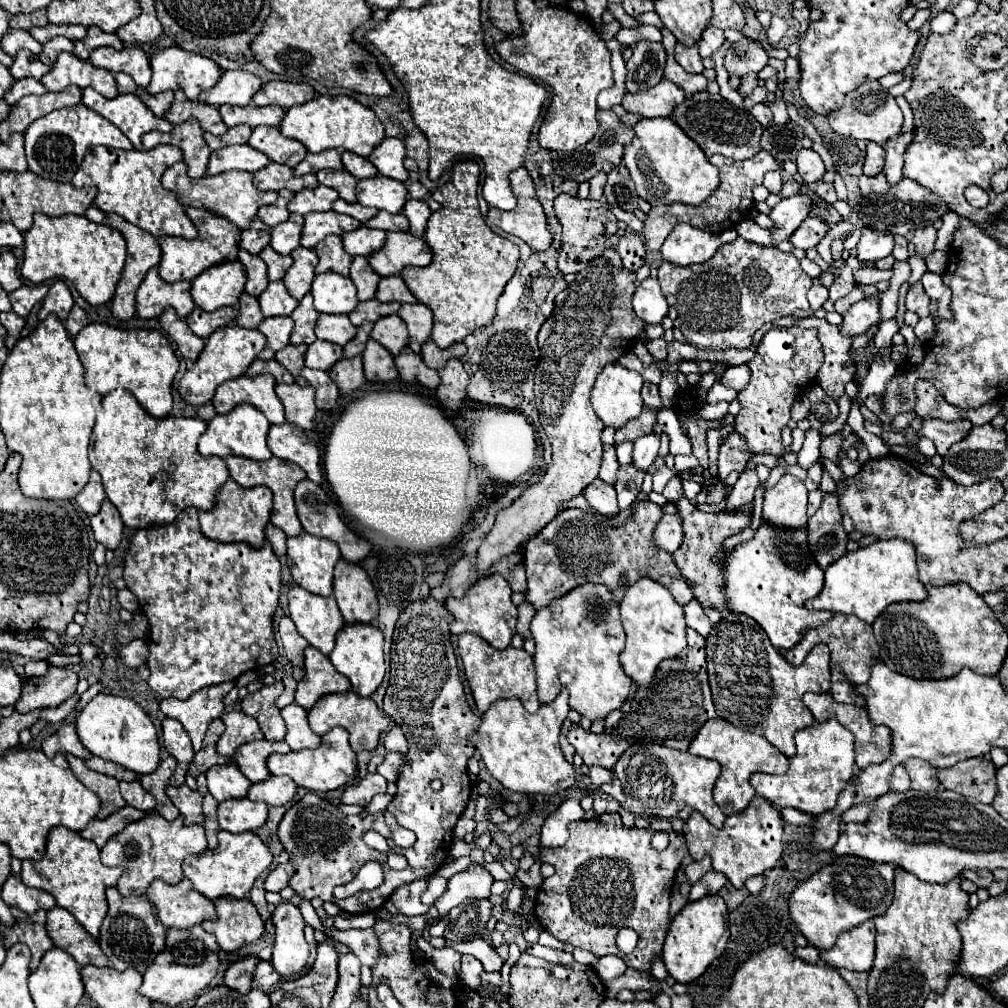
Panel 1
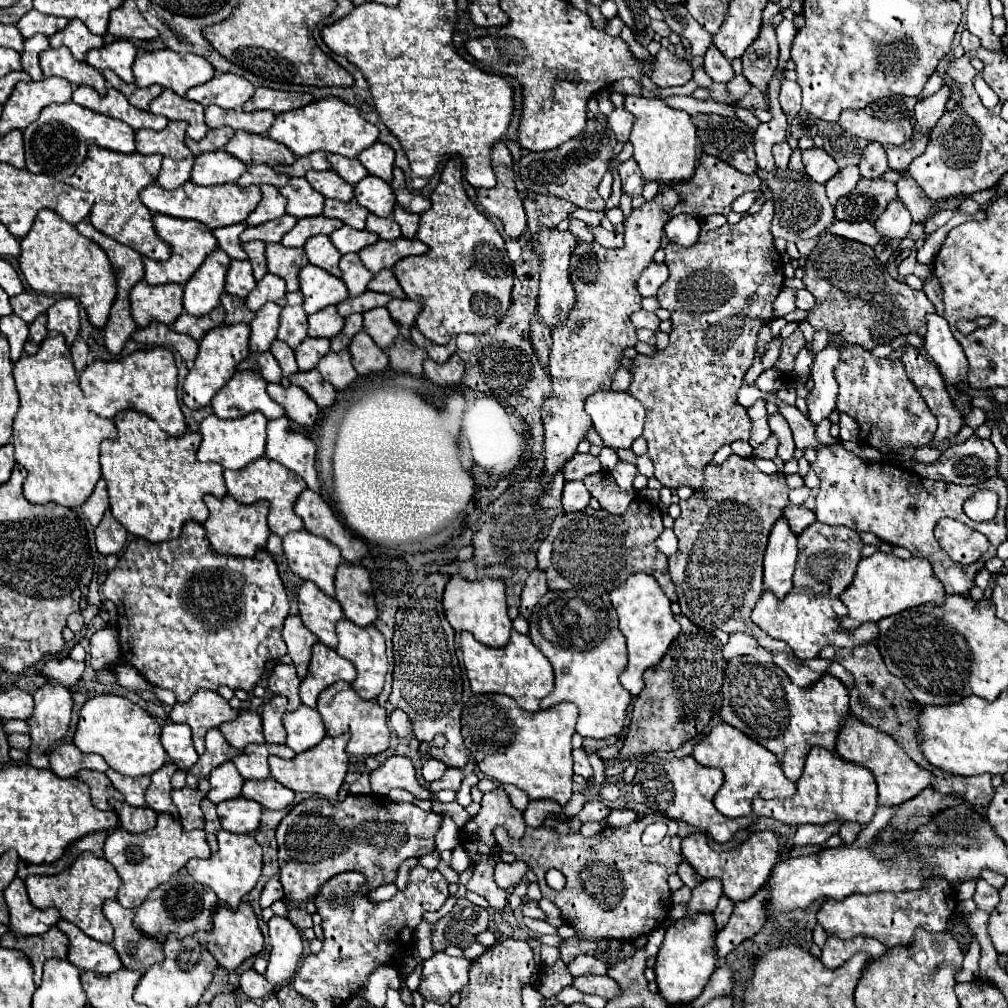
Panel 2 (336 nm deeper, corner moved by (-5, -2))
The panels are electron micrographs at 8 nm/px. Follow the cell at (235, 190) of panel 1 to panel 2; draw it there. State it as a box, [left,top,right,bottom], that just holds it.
[140,181,262,229]

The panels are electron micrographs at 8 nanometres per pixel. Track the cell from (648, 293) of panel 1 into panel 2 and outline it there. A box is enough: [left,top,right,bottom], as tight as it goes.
[638,263,668,297]

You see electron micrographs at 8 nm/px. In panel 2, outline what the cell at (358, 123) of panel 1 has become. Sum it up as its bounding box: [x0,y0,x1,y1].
[268,97,378,157]

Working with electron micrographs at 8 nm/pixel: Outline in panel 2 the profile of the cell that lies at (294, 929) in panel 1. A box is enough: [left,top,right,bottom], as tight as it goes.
[264,915,302,985]

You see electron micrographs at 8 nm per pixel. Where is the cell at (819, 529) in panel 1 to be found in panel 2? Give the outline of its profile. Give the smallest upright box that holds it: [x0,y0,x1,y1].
[794,523,862,597]

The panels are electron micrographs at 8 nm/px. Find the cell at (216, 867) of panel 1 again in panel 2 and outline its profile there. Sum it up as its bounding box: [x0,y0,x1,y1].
[186,831,262,909]

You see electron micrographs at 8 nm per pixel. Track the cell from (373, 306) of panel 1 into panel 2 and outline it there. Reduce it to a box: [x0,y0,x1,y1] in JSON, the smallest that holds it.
[338,291,392,317]

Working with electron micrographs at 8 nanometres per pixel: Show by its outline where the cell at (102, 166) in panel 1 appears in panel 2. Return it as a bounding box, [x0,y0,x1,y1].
[70,145,170,261]

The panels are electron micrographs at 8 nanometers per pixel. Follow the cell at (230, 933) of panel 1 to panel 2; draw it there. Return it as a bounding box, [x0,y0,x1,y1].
[194,903,264,971]

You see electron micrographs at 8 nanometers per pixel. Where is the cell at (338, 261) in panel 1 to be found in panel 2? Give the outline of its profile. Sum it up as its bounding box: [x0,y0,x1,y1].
[304,235,342,277]

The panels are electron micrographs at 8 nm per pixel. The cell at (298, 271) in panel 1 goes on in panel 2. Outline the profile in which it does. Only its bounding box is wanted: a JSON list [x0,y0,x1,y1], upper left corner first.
[266,243,308,291]

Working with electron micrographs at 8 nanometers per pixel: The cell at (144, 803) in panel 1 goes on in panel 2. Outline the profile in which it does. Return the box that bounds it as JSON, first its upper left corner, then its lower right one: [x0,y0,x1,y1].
[110,799,158,833]

